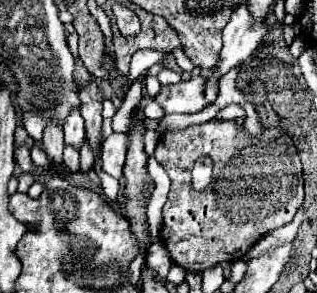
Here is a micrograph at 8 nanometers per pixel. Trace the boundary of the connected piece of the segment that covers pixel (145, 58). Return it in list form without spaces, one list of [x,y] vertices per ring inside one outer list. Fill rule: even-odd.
[[[138,50],[133,55],[130,63],[130,74],[128,76],[128,83],[124,87],[125,93],[127,93],[127,91],[130,89],[132,82],[138,79],[142,71],[160,62],[165,57],[165,55],[166,53],[156,50]]]

